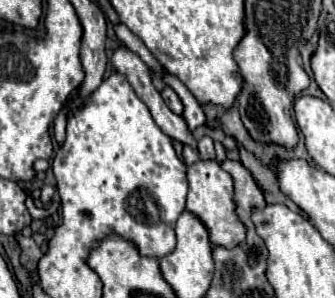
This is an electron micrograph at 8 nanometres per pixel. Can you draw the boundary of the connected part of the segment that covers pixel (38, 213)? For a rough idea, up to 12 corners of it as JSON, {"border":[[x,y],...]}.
{"border":[[27,197],[26,207],[32,219],[43,219],[57,212],[60,202],[38,208]]}

